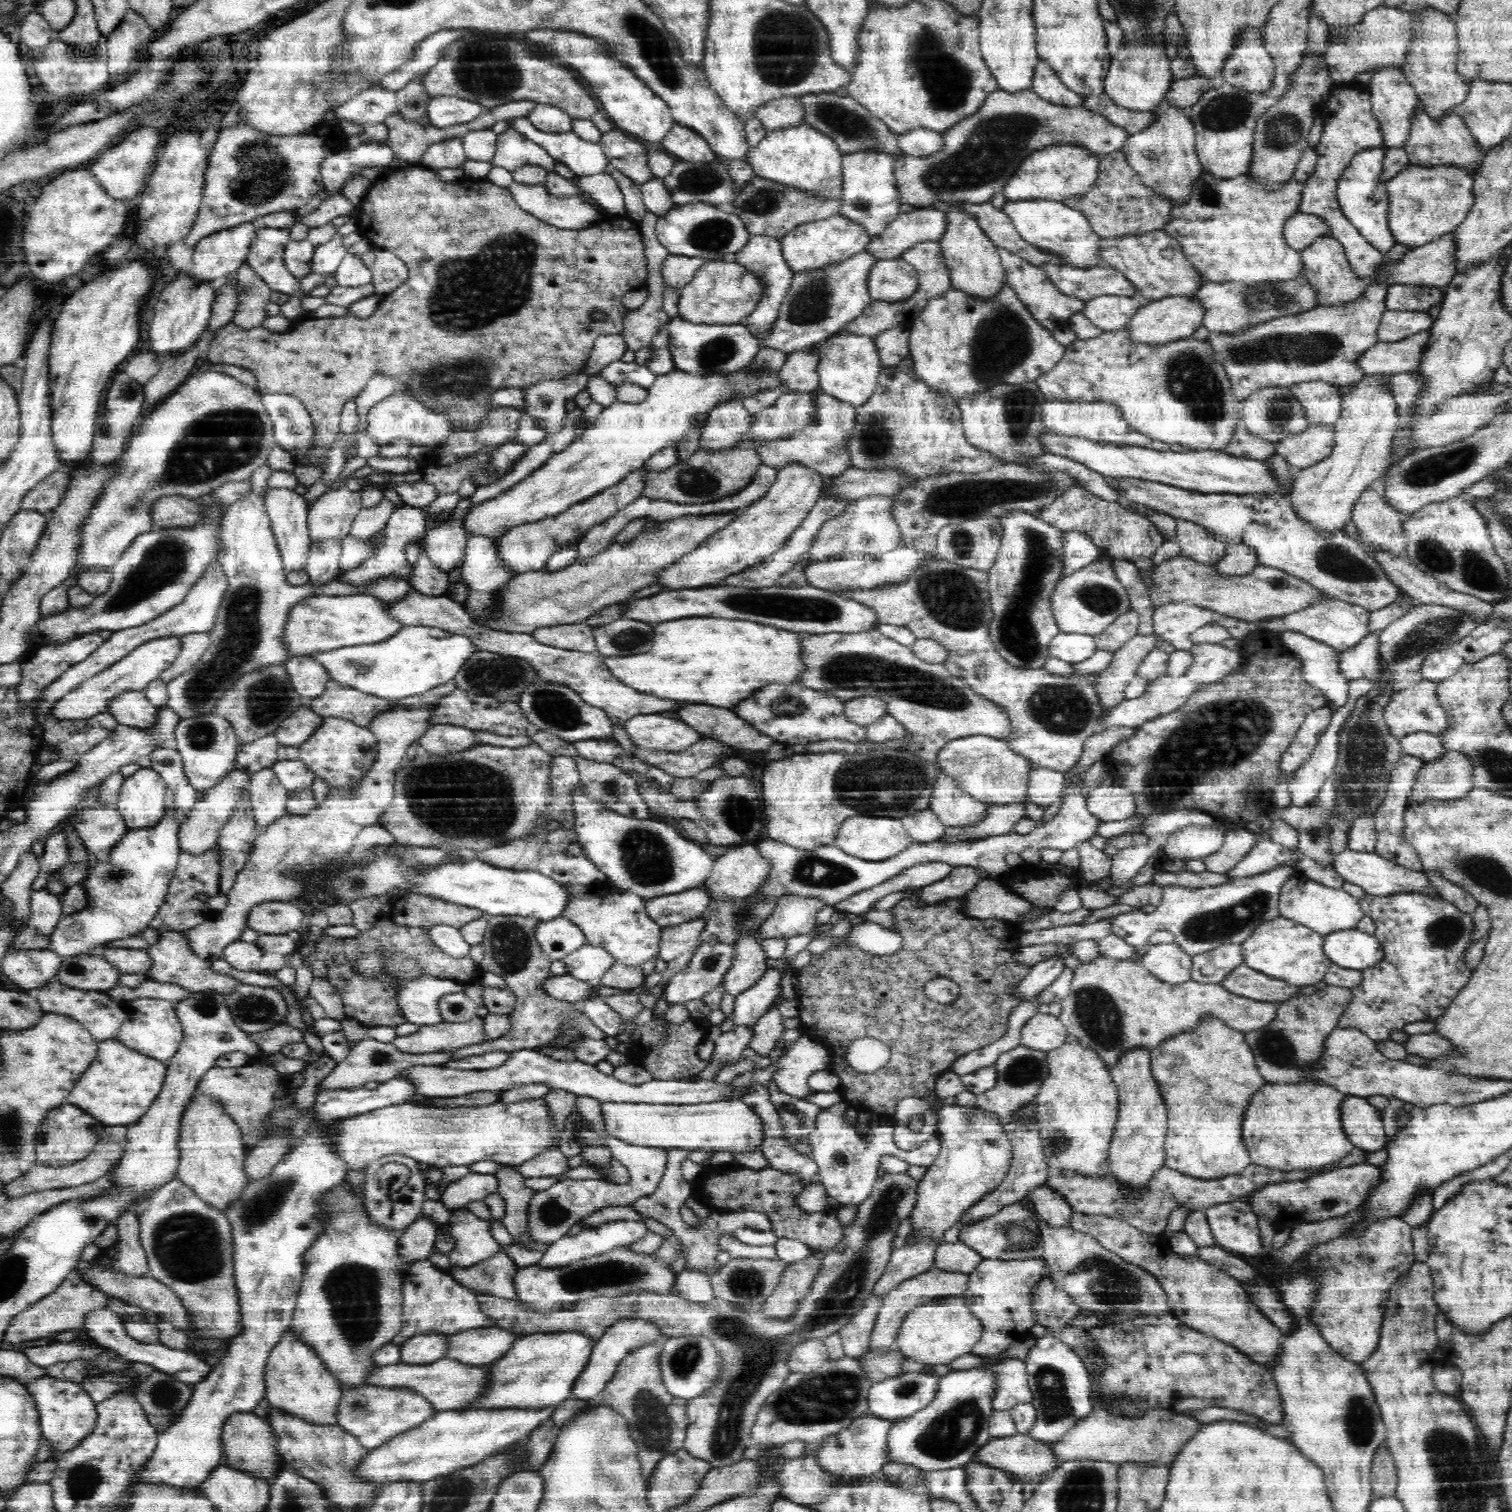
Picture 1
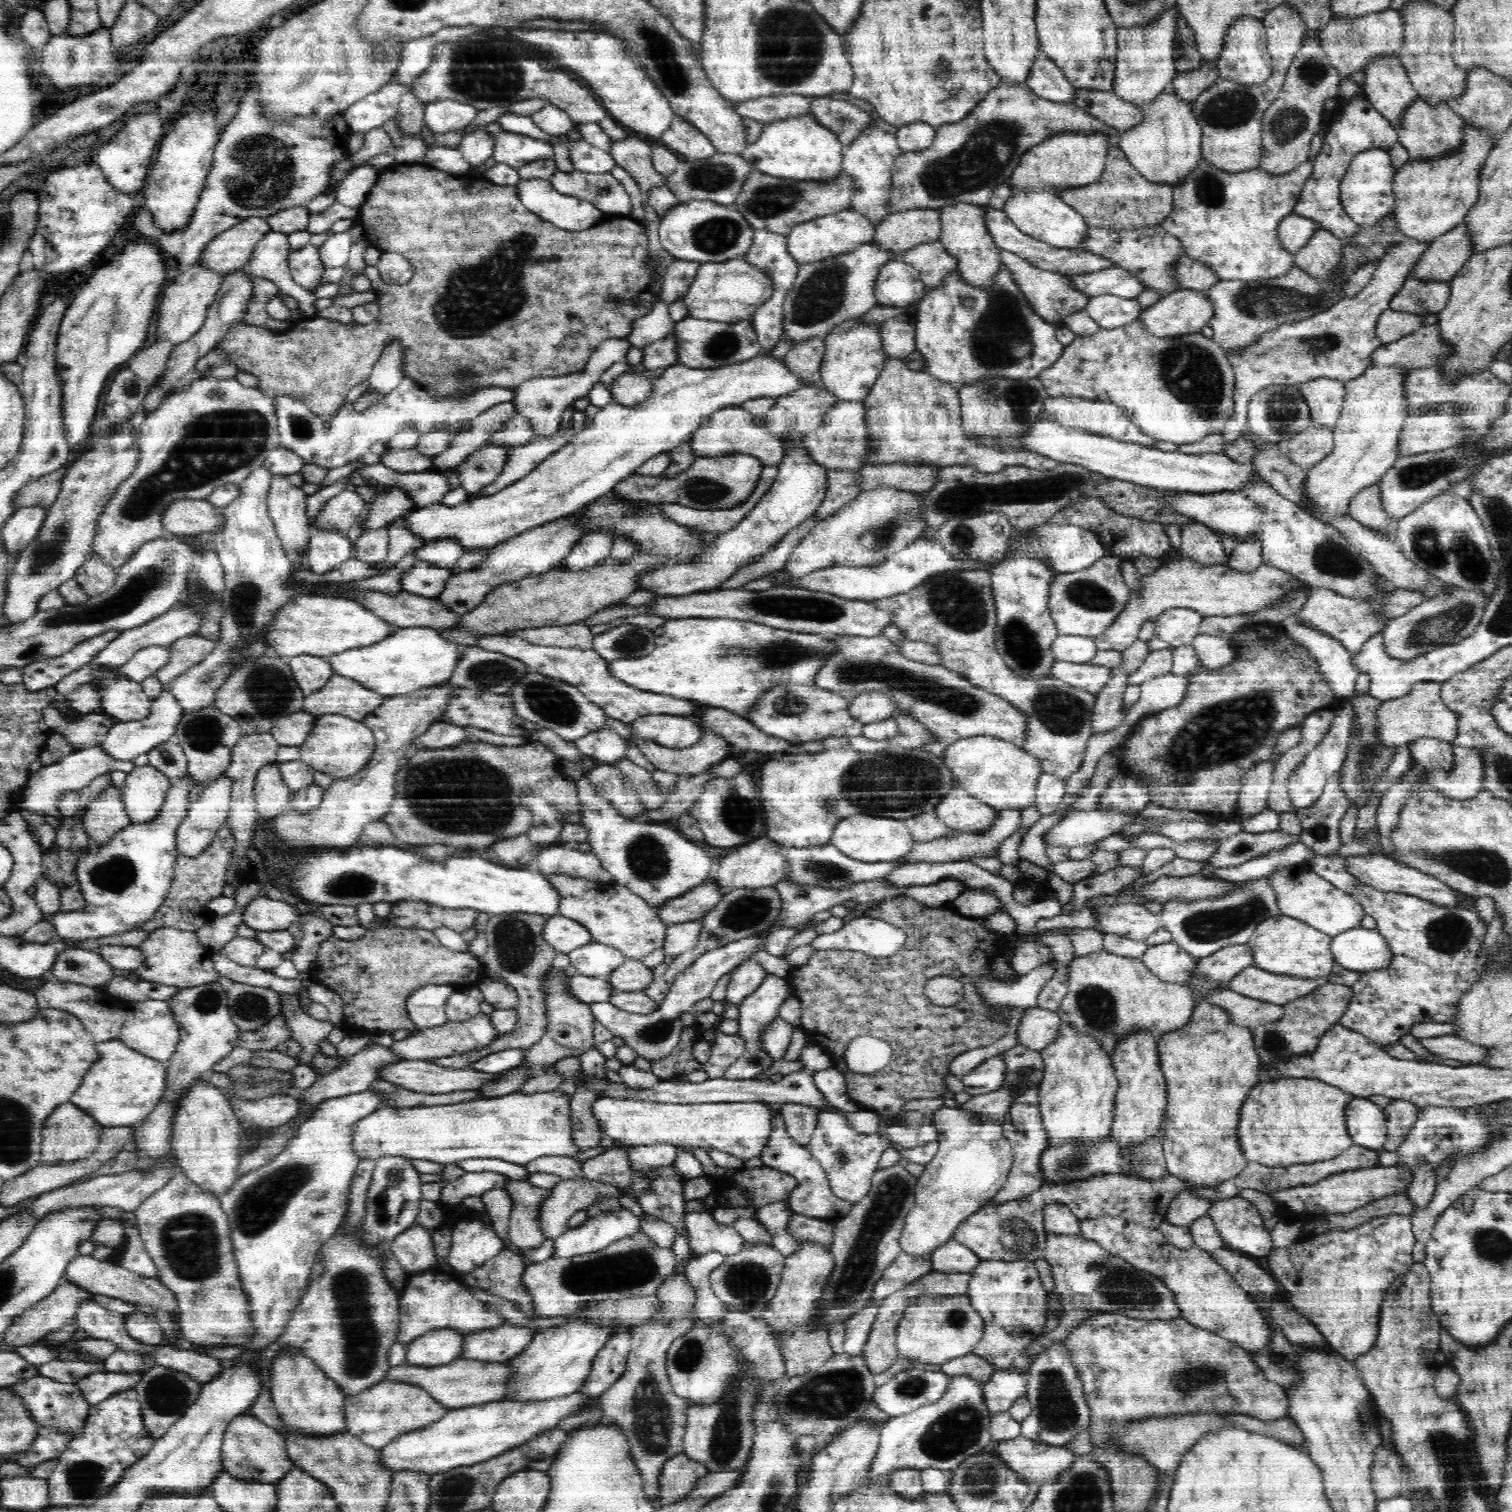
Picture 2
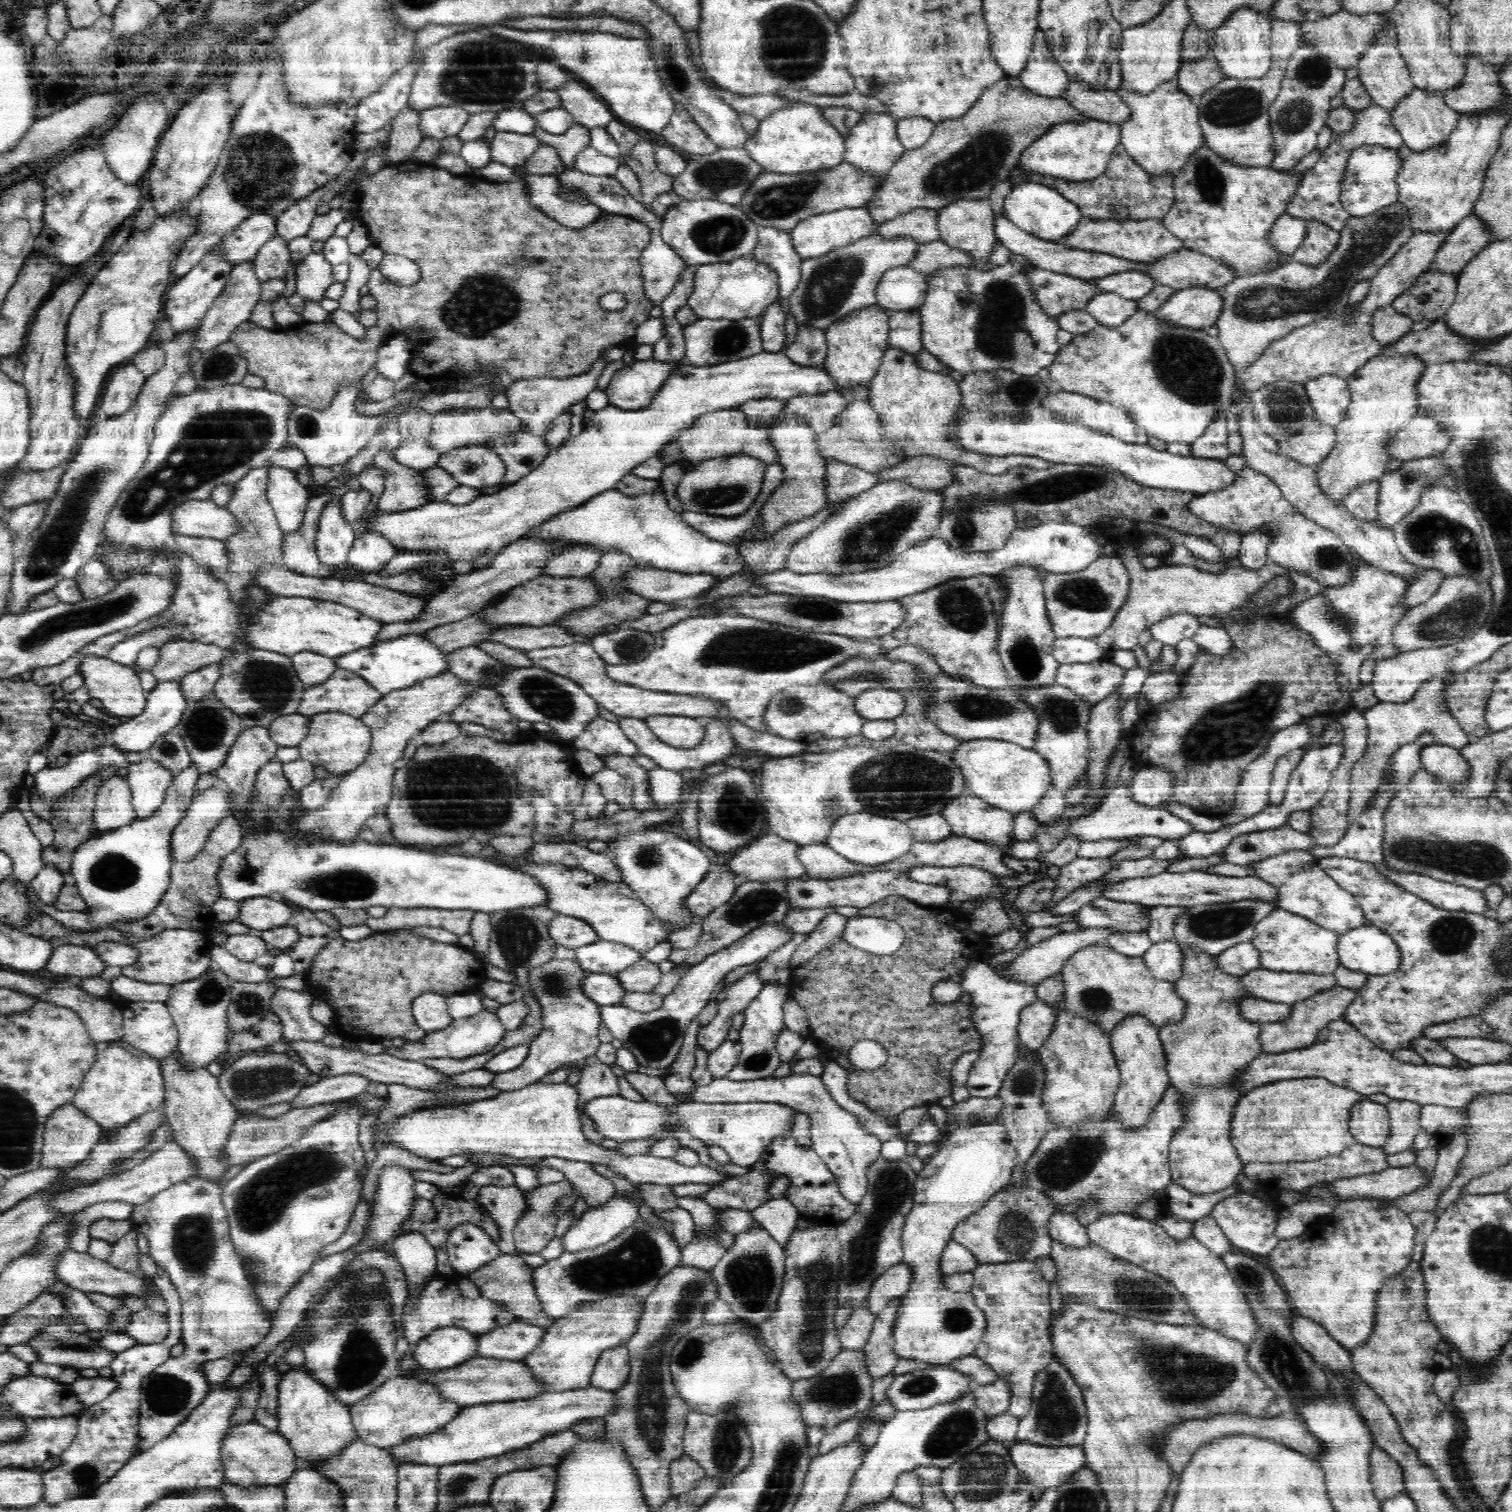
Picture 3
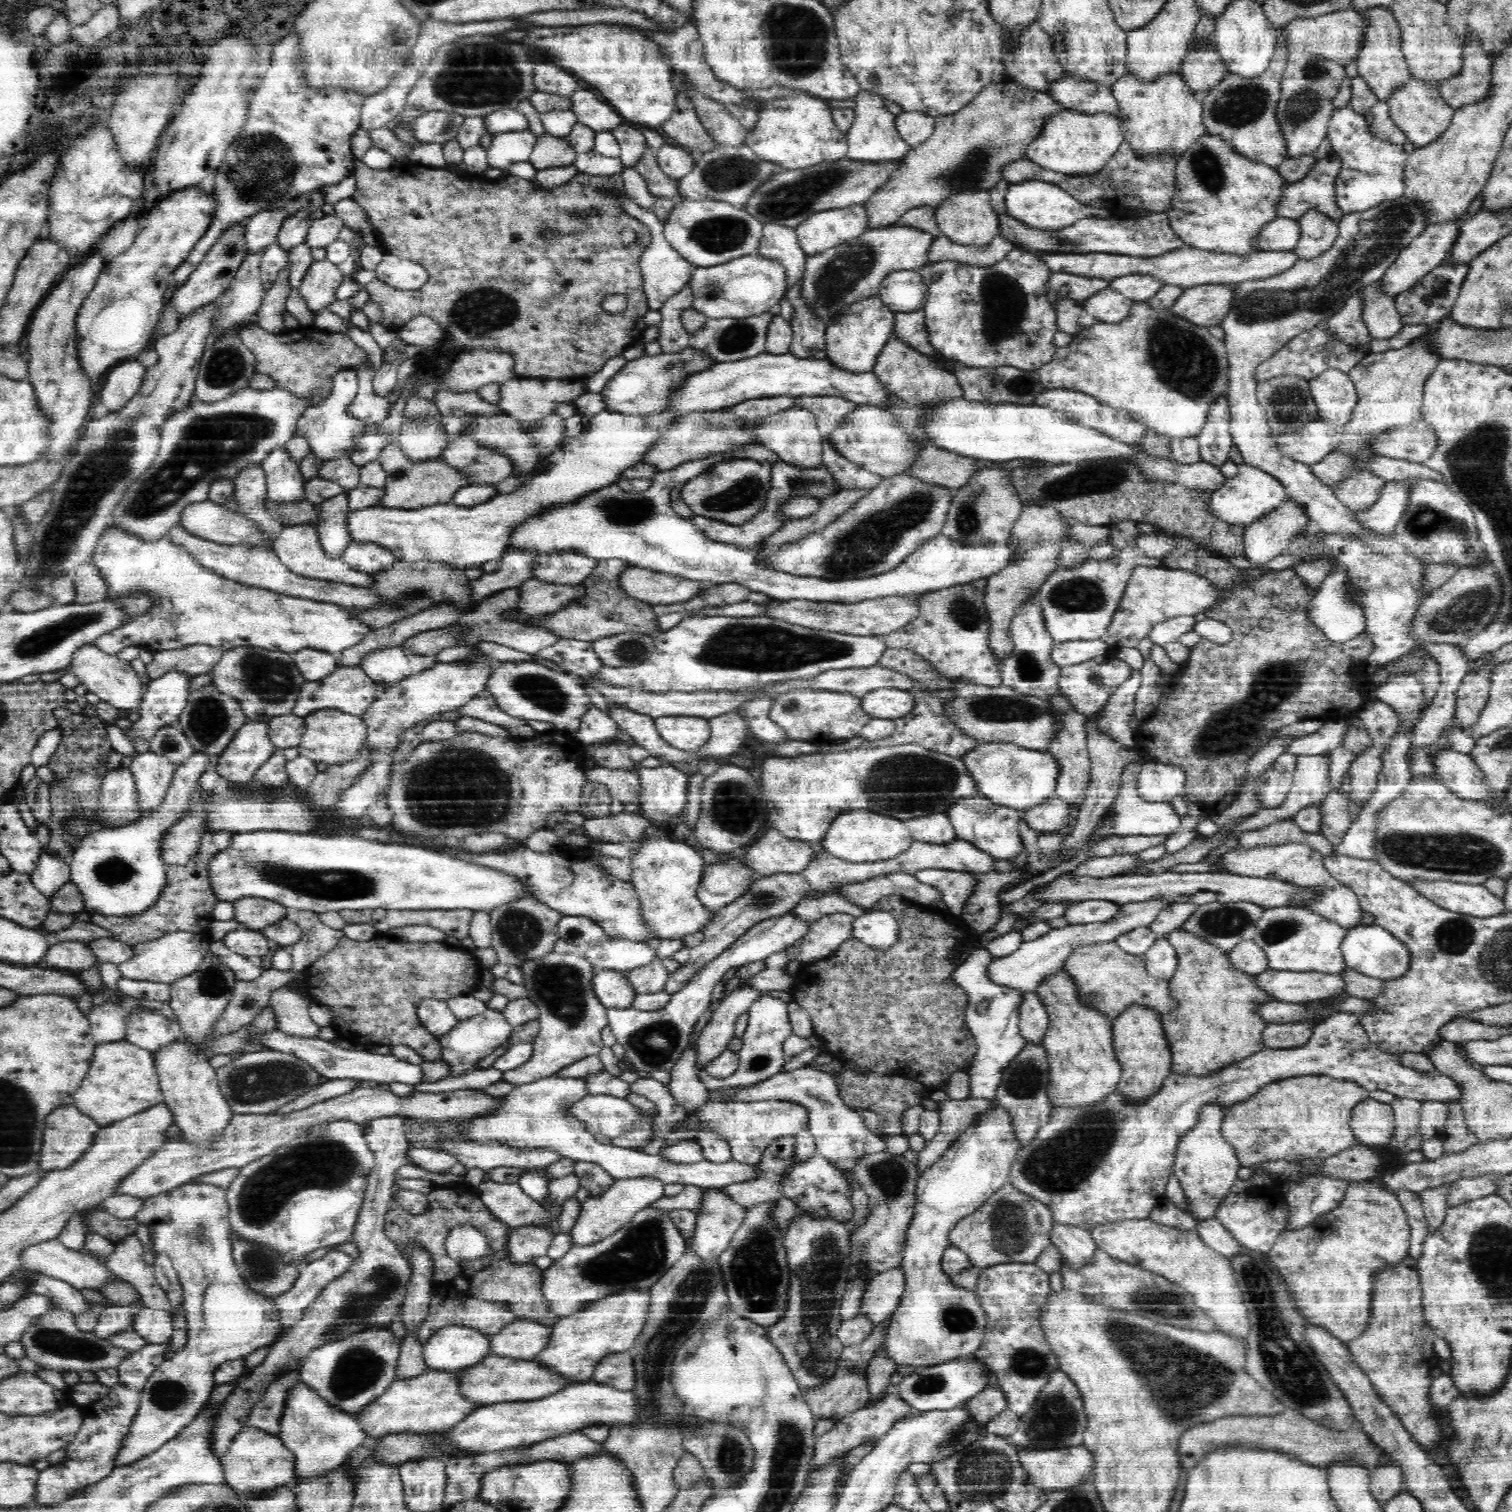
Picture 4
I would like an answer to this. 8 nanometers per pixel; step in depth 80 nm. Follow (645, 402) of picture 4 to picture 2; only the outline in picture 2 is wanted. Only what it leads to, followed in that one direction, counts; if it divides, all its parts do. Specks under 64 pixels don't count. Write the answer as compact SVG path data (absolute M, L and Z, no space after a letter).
M632 366L630 372L618 376L609 386L613 402L624 406L636 406L644 402L652 392L652 385L656 378L643 376L643 366Z

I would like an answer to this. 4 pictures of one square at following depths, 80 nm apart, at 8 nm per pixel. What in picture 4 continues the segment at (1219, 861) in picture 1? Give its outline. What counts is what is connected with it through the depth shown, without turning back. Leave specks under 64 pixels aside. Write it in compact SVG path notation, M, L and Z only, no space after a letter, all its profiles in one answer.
M1292 818L1262 826L1256 830L1248 830L1238 837L1239 848L1254 848L1254 846L1278 846L1288 842L1301 842L1310 848L1320 851L1323 856L1335 854L1335 847L1324 836L1317 836L1312 830L1298 828Z

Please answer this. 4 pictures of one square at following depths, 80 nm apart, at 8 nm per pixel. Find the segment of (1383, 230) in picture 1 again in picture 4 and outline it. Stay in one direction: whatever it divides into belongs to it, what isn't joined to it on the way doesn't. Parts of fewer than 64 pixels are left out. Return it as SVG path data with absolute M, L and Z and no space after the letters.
M1349 107L1336 108L1328 122L1327 139L1331 152L1339 160L1340 172L1334 182L1334 196L1342 211L1352 213L1368 210L1377 203L1403 196L1406 185L1404 167L1409 154L1399 143L1374 137L1372 123L1367 116Z

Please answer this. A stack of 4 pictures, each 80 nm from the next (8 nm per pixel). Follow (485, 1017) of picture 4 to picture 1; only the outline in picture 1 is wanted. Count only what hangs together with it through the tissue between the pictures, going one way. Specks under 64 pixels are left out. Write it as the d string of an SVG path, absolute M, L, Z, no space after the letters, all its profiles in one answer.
M474 1017L467 1022L442 1023L422 1026L415 1034L396 1036L394 1047L408 1054L456 1052L464 1046L474 1046L486 1042L484 1020Z

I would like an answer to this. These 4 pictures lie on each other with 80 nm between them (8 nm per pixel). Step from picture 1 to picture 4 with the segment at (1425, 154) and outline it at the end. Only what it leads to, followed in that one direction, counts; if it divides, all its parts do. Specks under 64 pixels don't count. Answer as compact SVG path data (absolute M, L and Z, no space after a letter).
M1412 79L1404 82L1404 86L1395 88L1386 100L1393 123L1404 131L1415 148L1422 148L1436 138L1449 126L1455 109L1448 105L1439 91L1440 85L1435 80Z

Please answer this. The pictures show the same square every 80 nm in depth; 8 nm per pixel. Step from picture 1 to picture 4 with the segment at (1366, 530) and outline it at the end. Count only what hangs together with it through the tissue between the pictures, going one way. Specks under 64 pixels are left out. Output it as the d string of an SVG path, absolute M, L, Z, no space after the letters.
M1358 470L1338 482L1333 491L1338 500L1356 514L1368 510L1378 500L1385 482L1370 470Z

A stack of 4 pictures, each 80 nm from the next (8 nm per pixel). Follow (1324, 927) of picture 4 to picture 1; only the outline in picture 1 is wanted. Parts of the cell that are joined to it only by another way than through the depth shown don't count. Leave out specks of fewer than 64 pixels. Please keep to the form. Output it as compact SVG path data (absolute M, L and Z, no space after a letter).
M1278 917L1256 927L1241 945L1243 963L1272 978L1294 986L1315 985L1325 980L1331 960L1323 953L1324 935L1290 918Z

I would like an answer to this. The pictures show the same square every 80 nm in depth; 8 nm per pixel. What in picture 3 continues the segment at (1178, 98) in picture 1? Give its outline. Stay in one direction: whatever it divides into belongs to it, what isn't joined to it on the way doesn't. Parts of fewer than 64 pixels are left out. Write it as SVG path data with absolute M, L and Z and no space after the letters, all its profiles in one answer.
M1209 53L1196 61L1182 64L1176 80L1180 84L1180 90L1197 100L1224 78L1216 58Z

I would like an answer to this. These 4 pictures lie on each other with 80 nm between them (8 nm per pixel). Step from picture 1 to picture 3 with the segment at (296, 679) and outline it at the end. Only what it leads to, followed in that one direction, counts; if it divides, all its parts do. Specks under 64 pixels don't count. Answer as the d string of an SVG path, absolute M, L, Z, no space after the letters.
M311 651L294 654L291 660L298 678L306 687L326 682L337 670L336 658Z

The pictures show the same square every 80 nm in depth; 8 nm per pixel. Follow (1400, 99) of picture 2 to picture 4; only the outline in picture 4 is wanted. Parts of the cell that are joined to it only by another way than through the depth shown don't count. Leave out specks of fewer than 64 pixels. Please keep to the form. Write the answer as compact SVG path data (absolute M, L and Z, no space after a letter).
M1388 6L1366 7L1360 11L1361 18L1365 18L1365 34L1356 62L1359 76L1368 83L1376 99L1385 102L1395 88L1404 86L1410 80L1409 67L1402 55L1402 32L1395 15Z

